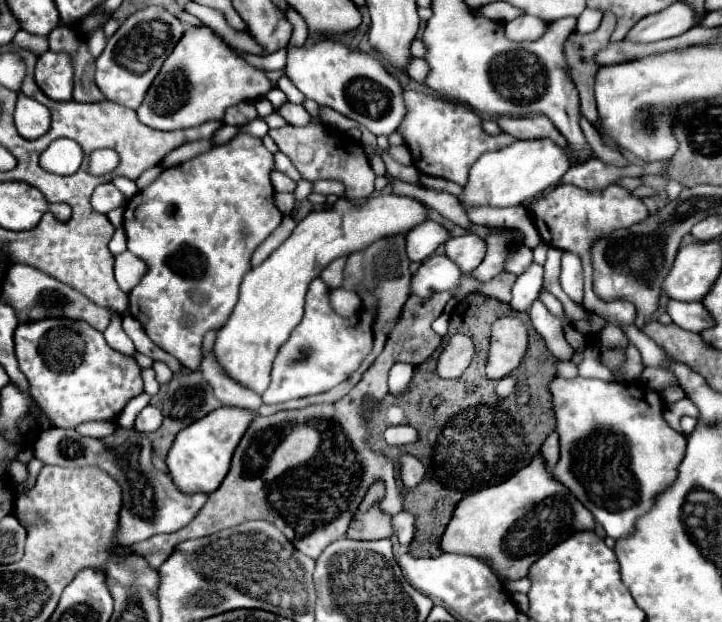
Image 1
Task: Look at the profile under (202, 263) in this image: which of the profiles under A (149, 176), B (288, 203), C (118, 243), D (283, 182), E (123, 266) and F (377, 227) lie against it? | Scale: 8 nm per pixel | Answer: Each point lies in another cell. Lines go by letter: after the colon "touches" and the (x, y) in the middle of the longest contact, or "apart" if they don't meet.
A: touches (153, 180)
B: touches (276, 204)
C: touches (126, 238)
D: touches (271, 181)
E: touches (144, 264)
F: touches (236, 301)

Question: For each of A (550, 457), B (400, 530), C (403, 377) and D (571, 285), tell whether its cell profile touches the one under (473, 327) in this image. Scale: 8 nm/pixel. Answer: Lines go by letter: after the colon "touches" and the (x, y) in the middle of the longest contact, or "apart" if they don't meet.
A: touches (544, 440)
B: touches (413, 524)
C: touches (406, 387)
D: apart

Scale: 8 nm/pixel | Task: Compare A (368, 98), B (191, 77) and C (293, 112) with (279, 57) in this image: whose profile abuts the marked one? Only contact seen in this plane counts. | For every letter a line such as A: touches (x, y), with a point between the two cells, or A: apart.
A: touches (286, 58)
B: touches (246, 61)
C: apart

